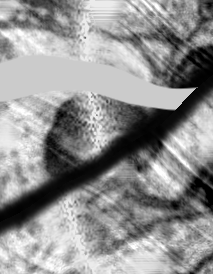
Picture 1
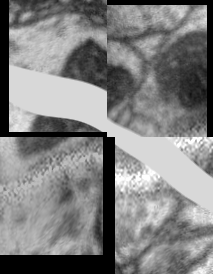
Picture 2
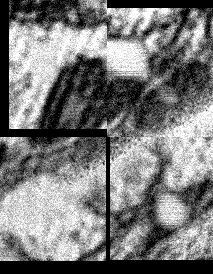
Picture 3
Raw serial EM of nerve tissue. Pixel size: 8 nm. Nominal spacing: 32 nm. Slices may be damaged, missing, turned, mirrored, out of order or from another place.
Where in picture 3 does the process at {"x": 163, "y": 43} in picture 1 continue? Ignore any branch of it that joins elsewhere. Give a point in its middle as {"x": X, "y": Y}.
{"x": 153, "y": 42}

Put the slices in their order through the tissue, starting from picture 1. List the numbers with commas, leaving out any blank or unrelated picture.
1, 2, 3

